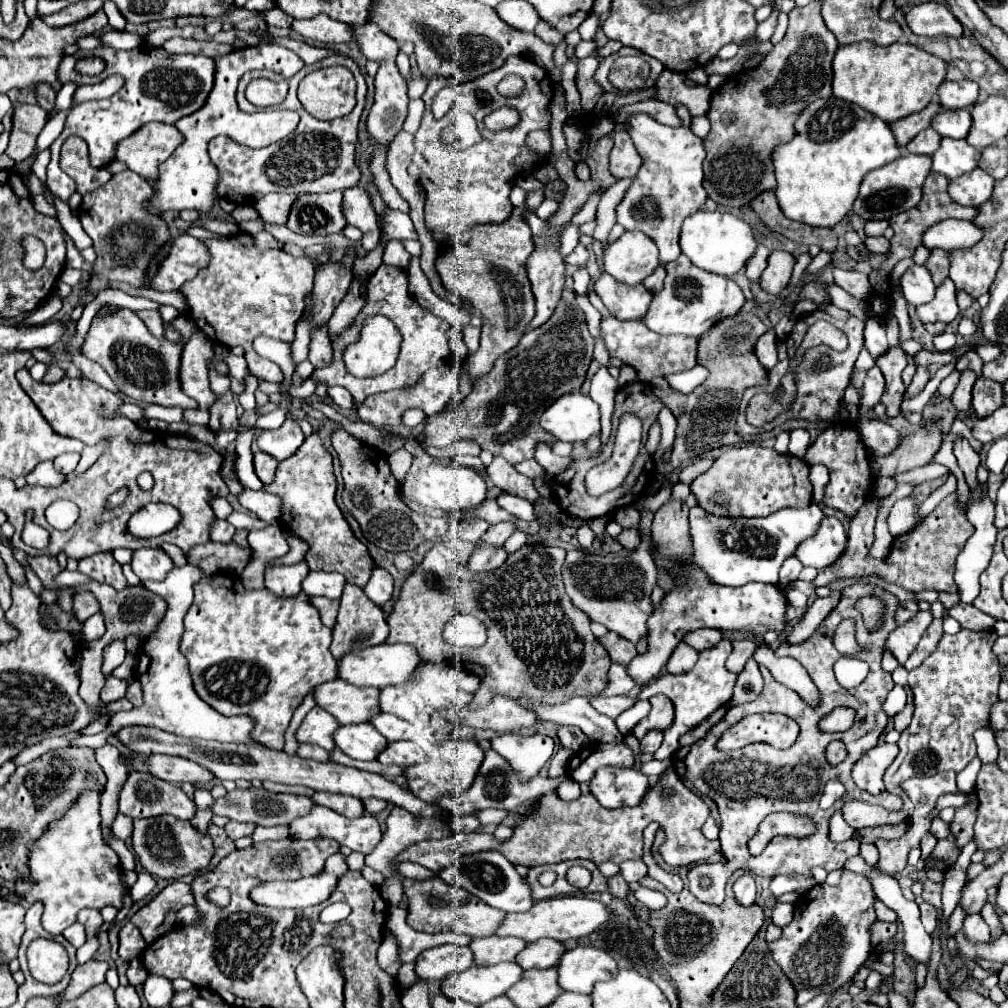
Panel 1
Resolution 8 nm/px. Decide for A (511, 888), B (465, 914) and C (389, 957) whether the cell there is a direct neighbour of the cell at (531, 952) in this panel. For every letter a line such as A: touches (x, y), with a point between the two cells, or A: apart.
A: apart
B: apart
C: apart

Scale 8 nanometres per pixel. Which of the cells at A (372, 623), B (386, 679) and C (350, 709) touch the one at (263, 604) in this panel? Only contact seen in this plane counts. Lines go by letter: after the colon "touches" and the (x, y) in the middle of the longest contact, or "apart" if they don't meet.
A: touches (329, 647)
B: touches (337, 668)
C: touches (324, 682)

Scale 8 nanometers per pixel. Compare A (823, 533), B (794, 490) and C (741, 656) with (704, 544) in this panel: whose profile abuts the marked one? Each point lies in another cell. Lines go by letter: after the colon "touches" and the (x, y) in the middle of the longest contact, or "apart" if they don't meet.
A: touches (810, 536)
B: touches (751, 517)
C: apart

